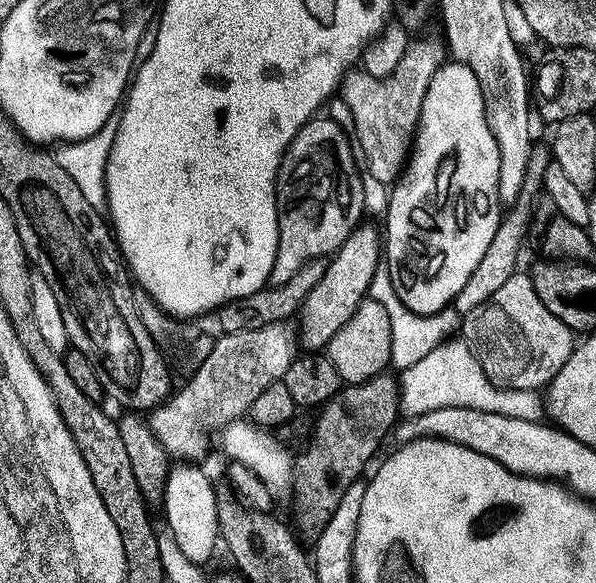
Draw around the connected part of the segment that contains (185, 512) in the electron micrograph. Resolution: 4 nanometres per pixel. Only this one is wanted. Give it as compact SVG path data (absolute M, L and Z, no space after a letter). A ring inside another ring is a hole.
M198 466L171 467L167 478L164 509L166 508L165 527L176 538L176 546L184 550L184 555L194 564L205 565L206 559L214 552L214 543L220 540L218 526L218 496L210 485L210 480Z

